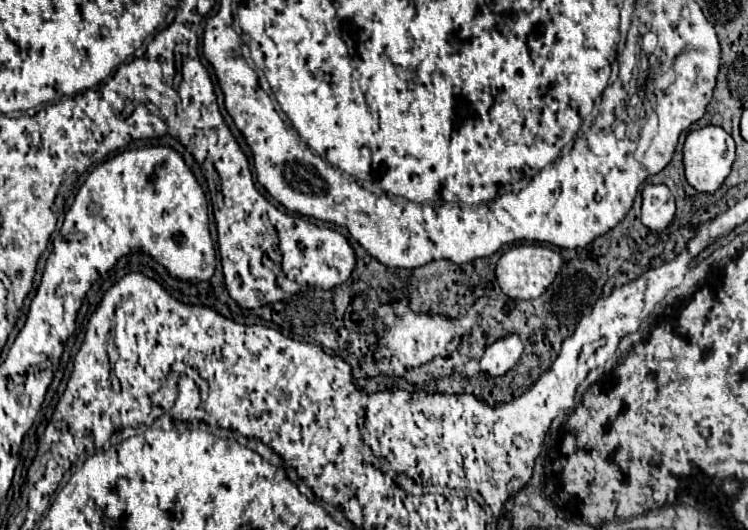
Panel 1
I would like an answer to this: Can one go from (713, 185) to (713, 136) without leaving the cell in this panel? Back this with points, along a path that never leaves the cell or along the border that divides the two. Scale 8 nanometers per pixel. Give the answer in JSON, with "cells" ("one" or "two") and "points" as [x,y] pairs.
{"cells":"one","points":[[712,156]]}

